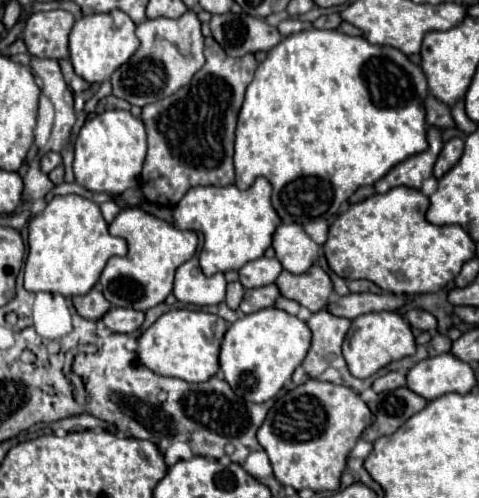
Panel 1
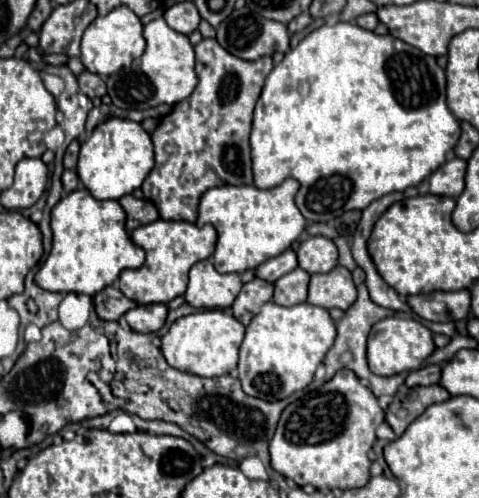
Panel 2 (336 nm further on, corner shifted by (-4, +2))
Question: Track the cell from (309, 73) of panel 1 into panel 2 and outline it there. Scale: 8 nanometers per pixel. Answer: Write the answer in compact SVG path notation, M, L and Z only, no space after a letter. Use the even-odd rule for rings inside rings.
M336 22L334 26L320 26L310 32L296 48L292 48L280 64L268 74L262 94L256 102L254 120L252 120L252 134L250 134L250 148L252 148L252 170L254 170L254 186L256 188L274 188L280 180L292 176L300 182L300 190L296 192L296 206L300 208L302 216L310 222L332 222L334 218L342 216L348 210L364 210L372 200L396 192L406 190L408 186L420 184L426 176L430 176L440 164L444 164L446 154L456 146L460 138L460 124L456 116L446 106L446 76L444 70L436 64L434 56L424 54L422 50L408 46L406 42L386 34L378 36L370 30L364 30L352 22Z

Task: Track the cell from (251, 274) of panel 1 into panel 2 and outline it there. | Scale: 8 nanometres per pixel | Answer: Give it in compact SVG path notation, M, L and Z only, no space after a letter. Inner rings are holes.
M286 250L282 254L266 260L264 264L260 264L256 268L256 276L262 278L262 280L266 280L266 282L276 282L280 276L292 272L296 266L298 266L298 262L296 262L294 250Z

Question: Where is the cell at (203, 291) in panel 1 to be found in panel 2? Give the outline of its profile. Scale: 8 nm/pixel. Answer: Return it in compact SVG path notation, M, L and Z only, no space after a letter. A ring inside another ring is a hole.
M200 260L190 270L186 302L194 308L228 308L242 288L238 274L218 274L212 260Z

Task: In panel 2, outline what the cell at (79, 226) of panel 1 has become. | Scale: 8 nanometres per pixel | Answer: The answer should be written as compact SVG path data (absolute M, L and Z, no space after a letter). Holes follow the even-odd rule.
M84 188L74 190L52 208L50 228L52 250L34 276L44 290L94 296L100 288L114 284L124 268L140 268L144 264L144 250L130 240L124 228L124 210L116 200L96 200Z

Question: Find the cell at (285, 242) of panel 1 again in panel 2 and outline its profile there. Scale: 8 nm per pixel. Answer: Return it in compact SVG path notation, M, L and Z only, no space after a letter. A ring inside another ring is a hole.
M308 236L300 242L296 252L298 266L308 274L330 272L338 262L338 250L332 240L324 236Z

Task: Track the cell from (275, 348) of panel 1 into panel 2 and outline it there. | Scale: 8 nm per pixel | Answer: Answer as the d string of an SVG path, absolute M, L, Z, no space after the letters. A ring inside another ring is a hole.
M266 302L260 314L256 314L248 324L240 346L238 378L242 382L242 390L248 396L274 402L306 388L312 382L316 368L322 364L324 354L334 344L334 338L336 326L326 308L312 306L308 302L296 306Z

